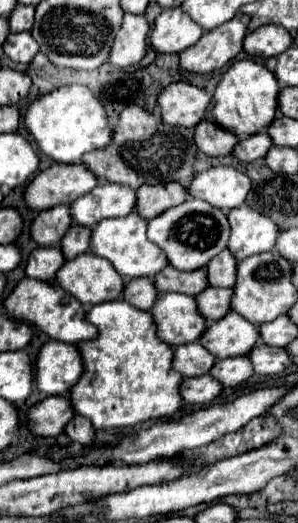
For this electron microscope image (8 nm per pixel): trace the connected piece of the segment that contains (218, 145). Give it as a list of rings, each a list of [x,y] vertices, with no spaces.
[[[202,120],[194,130],[196,146],[208,156],[228,156],[232,154],[238,138],[228,130],[216,126],[210,120]]]

